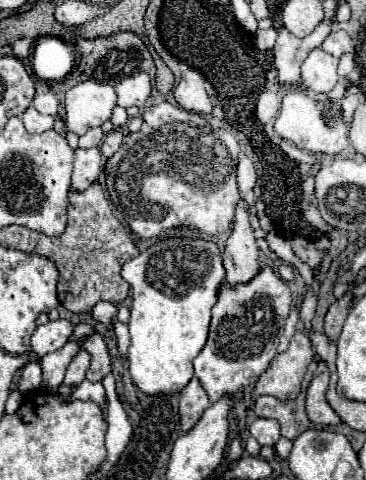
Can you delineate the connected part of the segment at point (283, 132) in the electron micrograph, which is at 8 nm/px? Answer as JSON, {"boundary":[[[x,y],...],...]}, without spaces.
{"boundary":[[[292,89],[284,95],[282,111],[274,123],[274,131],[282,139],[292,141],[302,151],[338,155],[348,147],[348,125],[342,115],[342,105],[330,101],[328,97],[312,99],[308,93],[300,89]]]}

